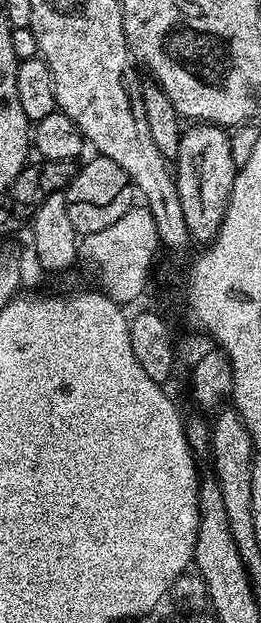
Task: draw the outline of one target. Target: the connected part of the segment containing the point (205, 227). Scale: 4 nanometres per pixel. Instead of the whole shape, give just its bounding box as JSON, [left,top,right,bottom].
[173,122,236,244]

